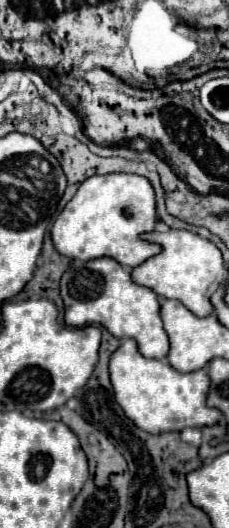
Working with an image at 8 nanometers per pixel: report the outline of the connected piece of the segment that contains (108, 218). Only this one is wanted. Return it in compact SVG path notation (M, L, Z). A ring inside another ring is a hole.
M111 173L103 176L91 176L87 178L75 192L75 196L67 202L63 212L57 216L53 228L51 228L51 238L53 246L59 254L67 258L79 258L79 260L93 260L93 258L115 258L121 266L125 268L135 268L143 264L147 258L155 256L161 248L157 244L149 244L139 240L141 232L151 232L157 222L157 212L155 212L155 192L153 186L149 184L147 178L139 174Z

